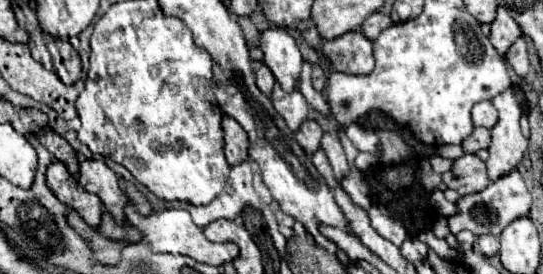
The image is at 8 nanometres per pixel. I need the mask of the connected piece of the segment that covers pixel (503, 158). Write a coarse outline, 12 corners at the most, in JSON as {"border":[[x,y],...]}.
{"border":[[513,89],[493,99],[487,175],[497,181],[521,163],[527,139]]}

